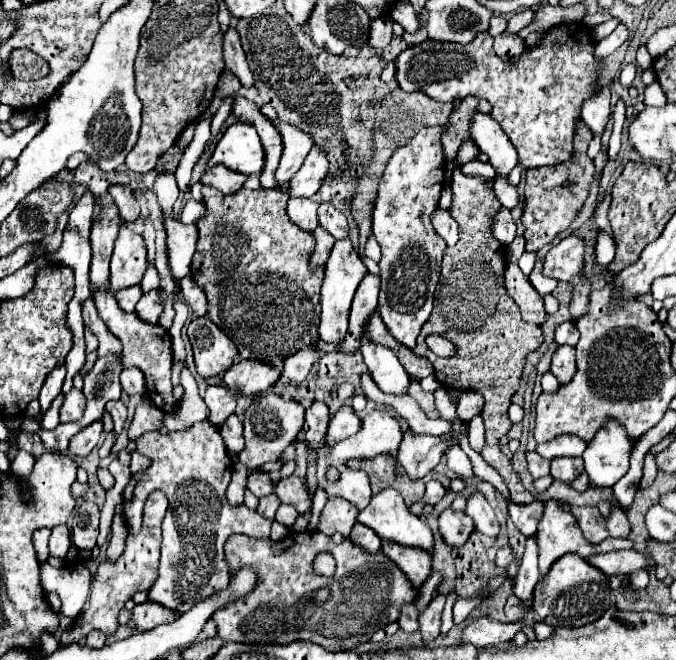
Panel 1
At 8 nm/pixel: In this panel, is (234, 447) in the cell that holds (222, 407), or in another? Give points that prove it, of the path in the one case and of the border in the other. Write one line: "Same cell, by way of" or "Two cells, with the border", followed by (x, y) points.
Two cells, with the border (218, 426), (221, 426), (231, 415), (235, 414)

